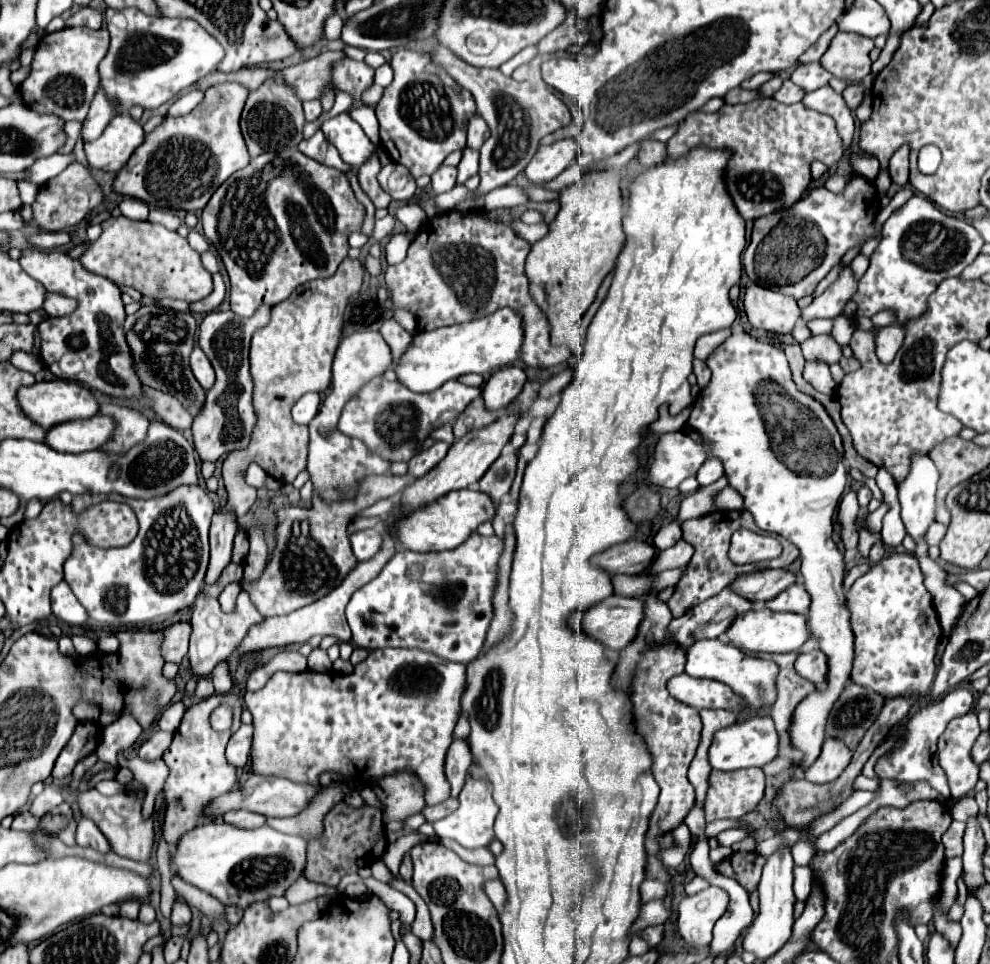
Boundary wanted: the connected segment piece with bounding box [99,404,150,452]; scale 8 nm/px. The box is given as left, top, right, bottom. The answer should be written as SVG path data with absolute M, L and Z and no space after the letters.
M103 404L99 414L111 414L117 422L115 438L107 446L103 446L103 450L125 452L129 446L145 439L150 421L145 414L139 414L139 410L131 410L115 404Z

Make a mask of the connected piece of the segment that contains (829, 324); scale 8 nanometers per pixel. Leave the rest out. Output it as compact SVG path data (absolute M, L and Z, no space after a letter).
M815 320L815 322L809 322L807 324L809 330L813 334L831 334L831 328L833 328L833 320Z

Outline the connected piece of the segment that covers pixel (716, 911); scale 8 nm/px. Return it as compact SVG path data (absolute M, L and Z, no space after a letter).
M709 886L707 890L695 894L695 896L685 896L683 902L679 904L679 934L685 938L685 942L691 948L705 948L711 942L711 930L715 926L715 922L721 918L721 914L727 910L729 904L729 896L725 890L717 888L717 886Z

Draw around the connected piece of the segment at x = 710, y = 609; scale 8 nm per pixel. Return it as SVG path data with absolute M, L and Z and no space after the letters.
M727 586L717 596L693 606L669 624L671 636L681 646L691 646L703 638L719 638L737 616L753 610L755 604Z

